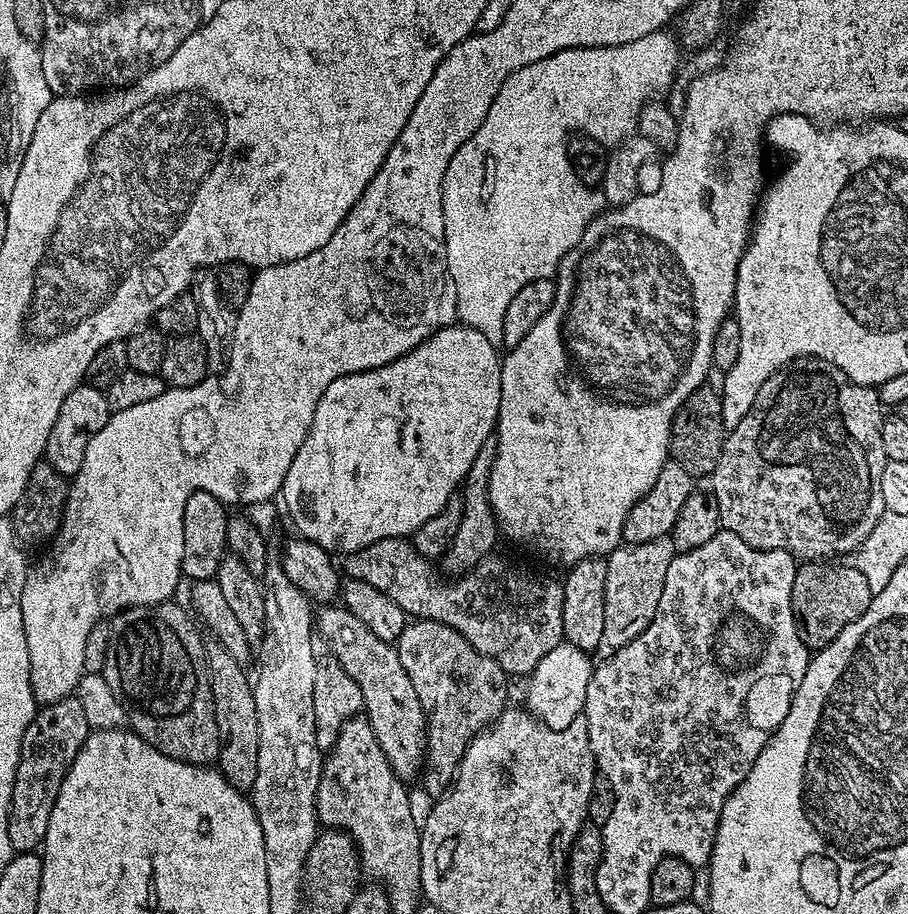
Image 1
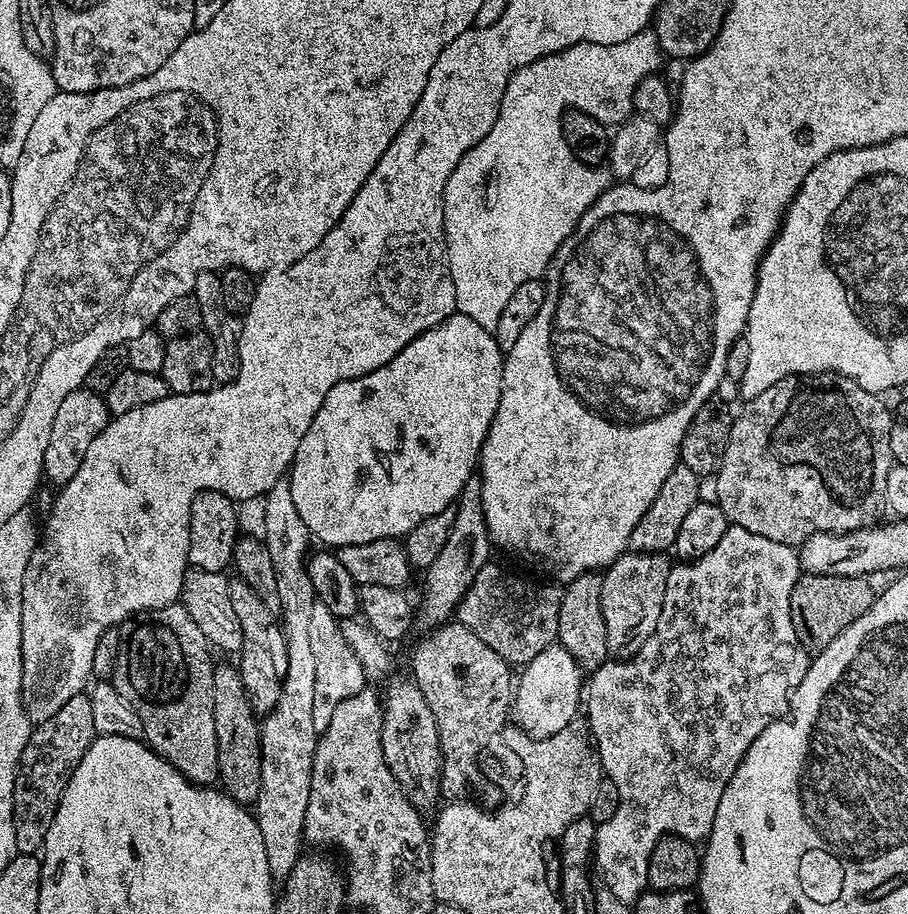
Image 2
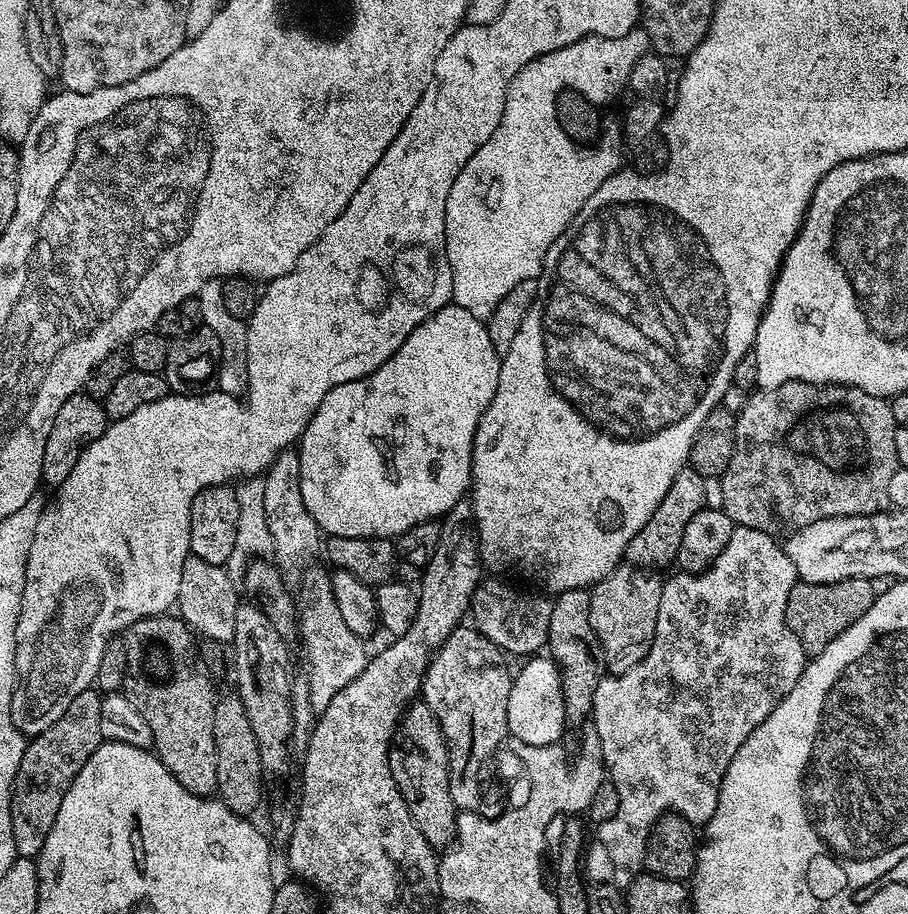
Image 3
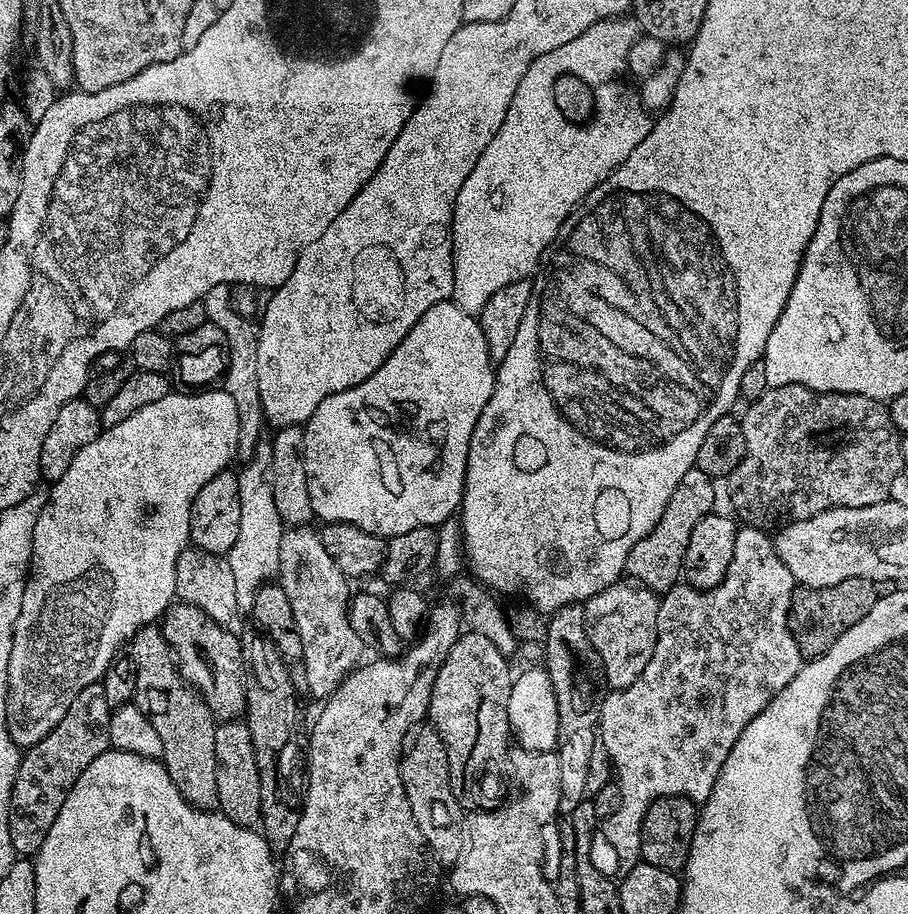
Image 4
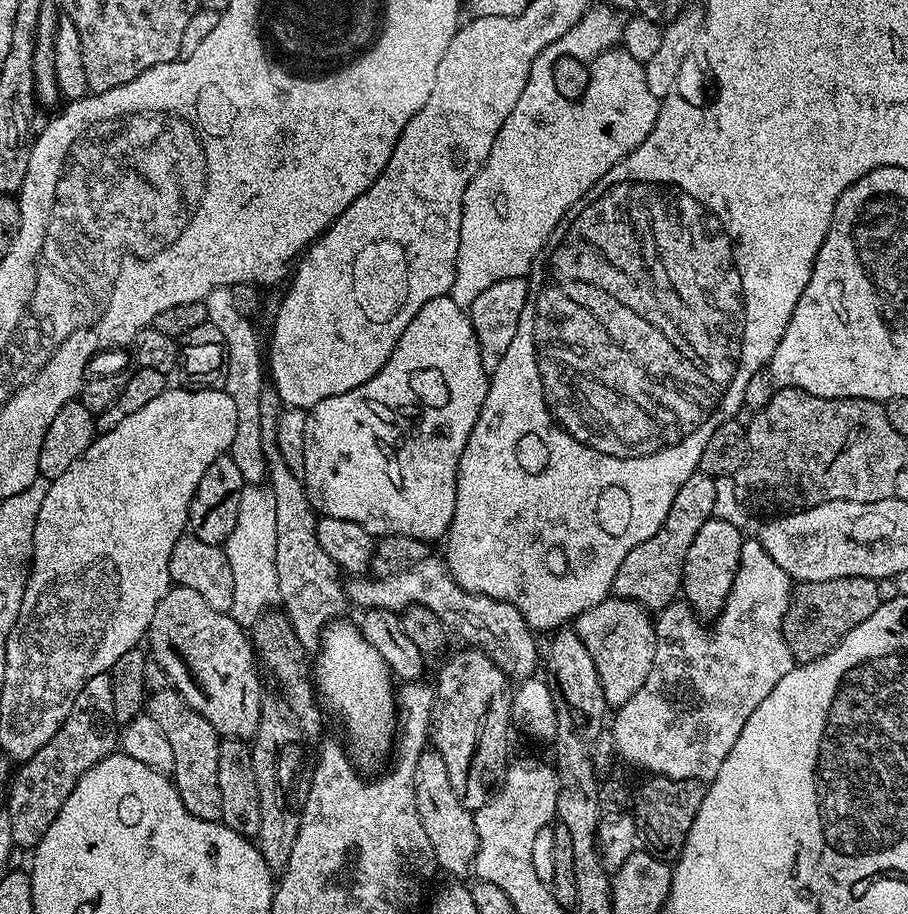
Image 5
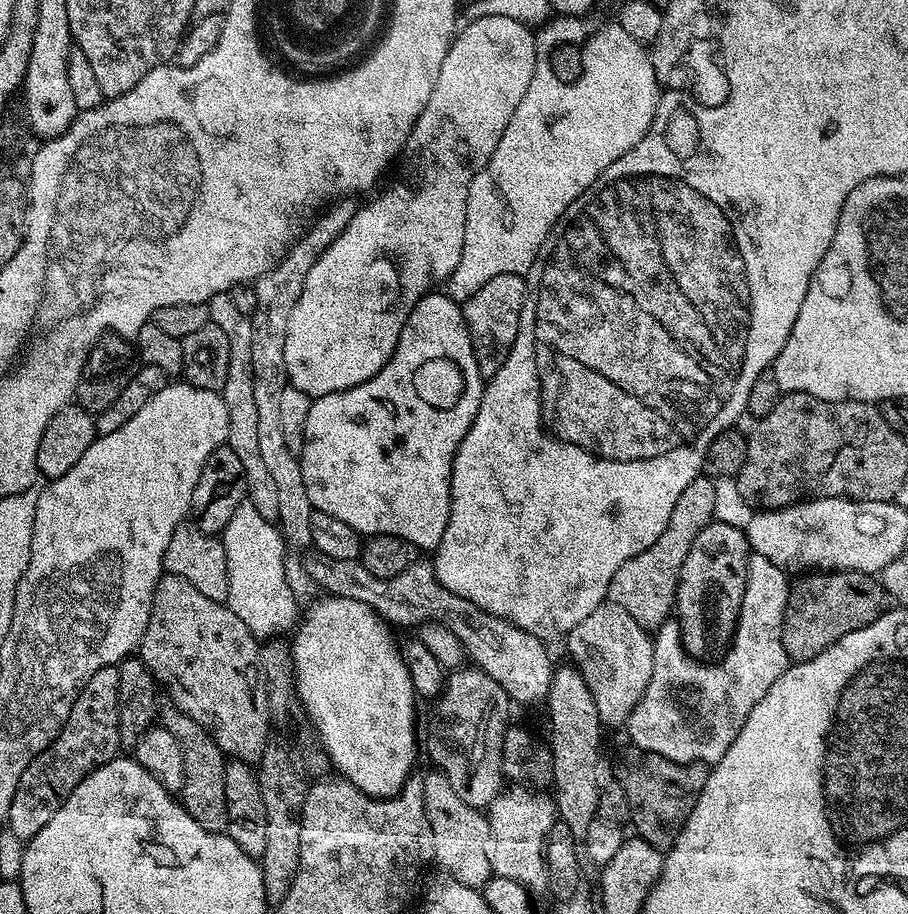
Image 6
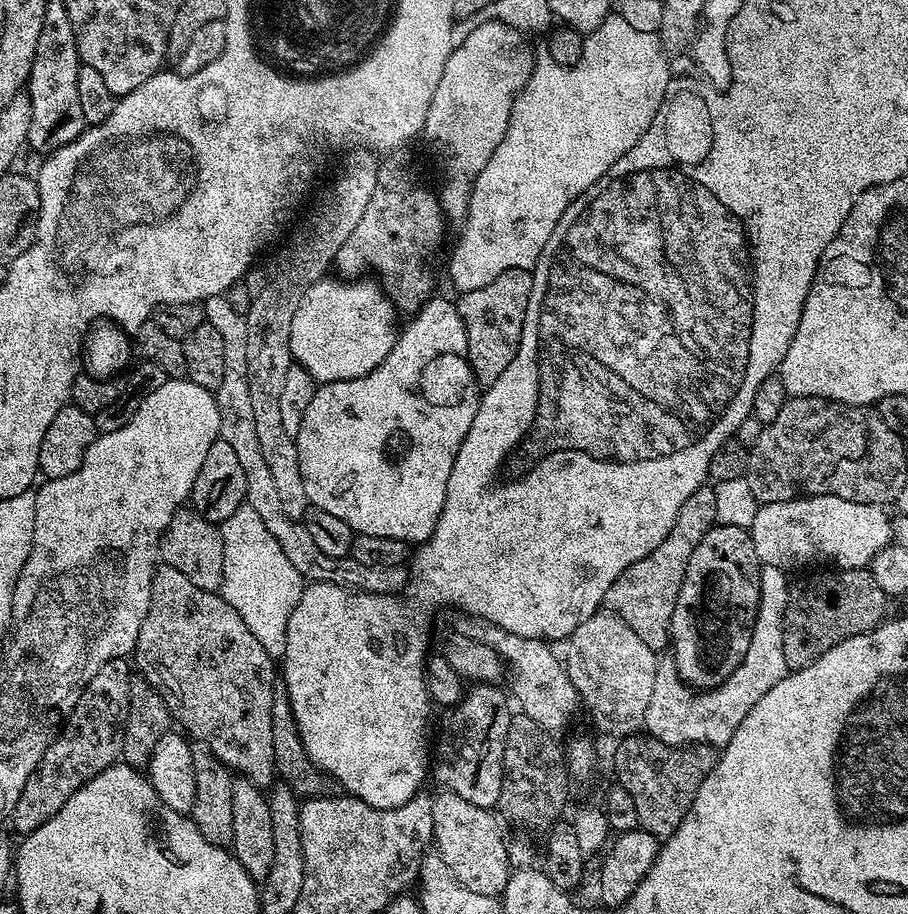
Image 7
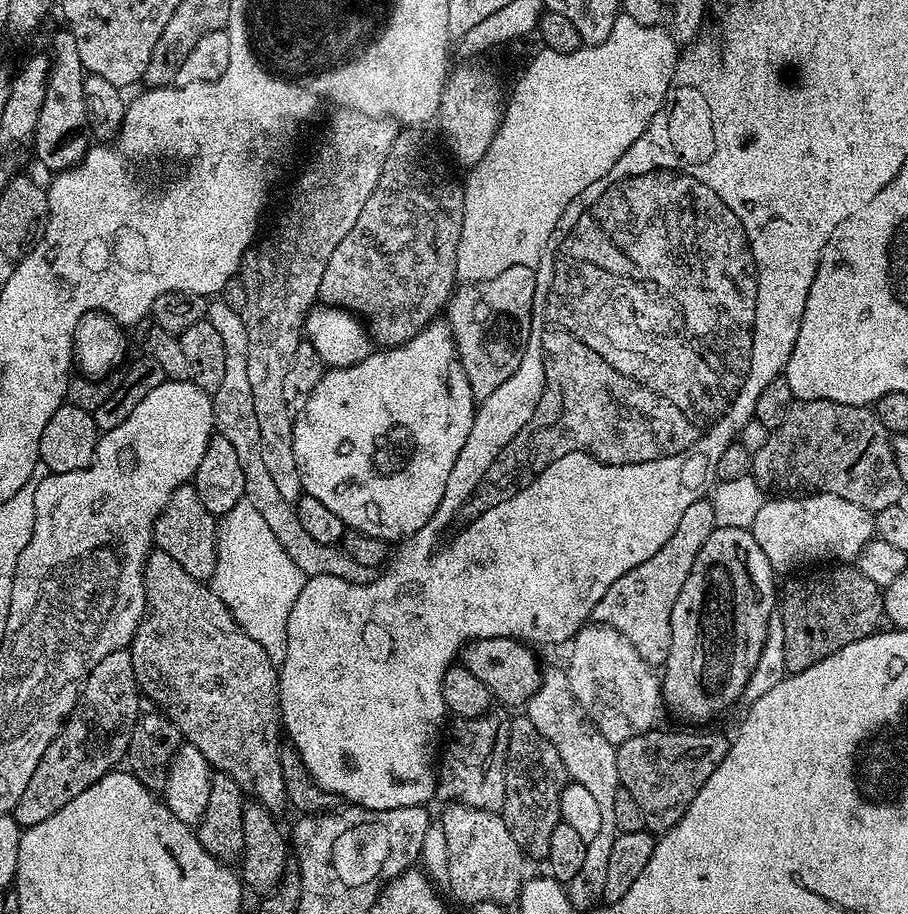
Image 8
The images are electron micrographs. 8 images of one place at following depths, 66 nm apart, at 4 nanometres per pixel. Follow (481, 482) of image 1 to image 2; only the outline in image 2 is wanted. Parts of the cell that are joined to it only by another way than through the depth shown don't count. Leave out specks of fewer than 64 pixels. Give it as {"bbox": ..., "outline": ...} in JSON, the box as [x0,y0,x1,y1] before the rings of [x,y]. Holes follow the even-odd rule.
{"bbox":[418,474,494,630],"outline":[[[473,474],[462,486],[454,505],[454,526],[450,530],[450,538],[446,538],[446,546],[438,553],[438,558],[430,562],[423,573],[424,597],[418,600],[418,620],[425,624],[425,629],[431,630],[453,619],[460,599],[470,590],[478,570],[489,563],[488,556],[494,552],[494,545],[488,536],[486,514],[482,510],[482,486],[479,475]]]}

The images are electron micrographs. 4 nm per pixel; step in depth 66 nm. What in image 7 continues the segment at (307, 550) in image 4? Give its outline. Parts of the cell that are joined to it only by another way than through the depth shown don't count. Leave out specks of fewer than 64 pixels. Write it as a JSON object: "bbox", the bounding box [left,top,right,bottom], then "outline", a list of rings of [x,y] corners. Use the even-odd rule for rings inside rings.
{"bbox":[246,164,377,522],"outline":[[[348,164],[340,172],[340,177],[324,192],[324,197],[316,204],[316,209],[308,216],[308,221],[289,238],[264,265],[253,266],[248,269],[246,283],[250,294],[250,310],[247,314],[248,345],[246,346],[246,362],[248,363],[248,381],[250,382],[250,403],[254,409],[254,431],[258,433],[258,442],[262,445],[262,458],[266,458],[266,467],[274,478],[278,498],[282,502],[282,510],[290,519],[297,522],[303,521],[309,510],[306,498],[306,486],[302,486],[302,470],[298,466],[298,450],[293,436],[286,434],[282,426],[282,389],[286,383],[286,373],[294,366],[290,342],[291,326],[294,314],[302,302],[310,285],[329,275],[330,269],[335,265],[338,250],[354,234],[354,226],[362,222],[362,214],[366,214],[366,206],[370,206],[370,198],[376,189],[377,165]]]}

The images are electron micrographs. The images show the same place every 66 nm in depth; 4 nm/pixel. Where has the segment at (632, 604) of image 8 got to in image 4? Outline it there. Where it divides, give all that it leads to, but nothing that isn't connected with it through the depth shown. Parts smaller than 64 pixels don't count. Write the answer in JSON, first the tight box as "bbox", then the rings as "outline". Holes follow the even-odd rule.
{"bbox":[624,467,713,594],"outline":[[[696,467],[686,470],[686,475],[682,477],[682,482],[678,482],[674,494],[670,494],[670,502],[666,502],[666,510],[662,510],[662,518],[658,518],[654,530],[646,534],[646,538],[642,538],[626,558],[624,571],[635,583],[649,588],[651,592],[663,594],[670,591],[681,579],[686,546],[690,546],[690,534],[694,534],[694,526],[698,526],[702,518],[713,515],[712,479],[713,477]]]}

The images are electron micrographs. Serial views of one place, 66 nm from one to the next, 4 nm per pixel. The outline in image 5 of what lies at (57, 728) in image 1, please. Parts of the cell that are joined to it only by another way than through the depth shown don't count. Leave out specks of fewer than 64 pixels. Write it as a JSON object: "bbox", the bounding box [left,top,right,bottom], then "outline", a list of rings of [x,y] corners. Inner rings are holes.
{"bbox":[6,672,118,849],"outline":[[[108,672],[94,674],[94,678],[78,690],[78,698],[74,698],[74,706],[70,706],[70,714],[66,714],[66,722],[62,722],[54,738],[50,738],[38,754],[23,761],[17,772],[15,769],[6,792],[6,815],[12,843],[17,849],[35,849],[46,830],[50,830],[50,822],[58,818],[58,810],[62,810],[66,798],[70,798],[70,790],[74,790],[82,774],[117,751],[116,696],[118,689],[112,684],[111,675]]]}

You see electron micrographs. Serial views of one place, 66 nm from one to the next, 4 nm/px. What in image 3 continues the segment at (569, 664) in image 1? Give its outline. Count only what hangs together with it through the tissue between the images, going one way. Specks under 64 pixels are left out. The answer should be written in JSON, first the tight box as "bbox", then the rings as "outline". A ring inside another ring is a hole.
{"bbox":[506,654,568,746],"outline":[[[536,654],[525,659],[512,678],[510,698],[506,702],[506,722],[511,739],[526,746],[550,746],[565,738],[564,724],[568,720],[564,705],[564,691],[560,665],[548,654]]]}

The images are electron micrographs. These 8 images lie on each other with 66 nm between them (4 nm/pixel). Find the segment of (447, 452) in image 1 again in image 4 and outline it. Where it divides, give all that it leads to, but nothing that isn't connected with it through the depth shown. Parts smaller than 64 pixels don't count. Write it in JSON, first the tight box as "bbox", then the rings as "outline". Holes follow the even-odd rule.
{"bbox":[303,299,496,538],"outline":[[[451,299],[442,300],[439,304],[430,306],[430,310],[426,310],[426,314],[422,314],[422,318],[418,318],[418,322],[414,322],[414,326],[410,326],[410,334],[406,334],[406,338],[402,338],[402,342],[398,342],[398,346],[390,354],[390,358],[386,362],[382,362],[382,366],[378,366],[378,370],[374,370],[374,374],[370,378],[366,378],[366,382],[358,382],[358,386],[354,386],[350,390],[342,390],[338,394],[330,394],[330,398],[322,398],[322,402],[318,402],[318,410],[314,410],[314,414],[310,414],[307,424],[303,425],[304,441],[306,442],[306,490],[310,494],[310,506],[312,507],[313,517],[317,521],[320,520],[320,522],[353,524],[370,534],[385,538],[397,536],[398,534],[406,534],[406,530],[436,528],[443,524],[445,520],[453,519],[457,515],[460,503],[464,497],[464,479],[466,478],[466,466],[468,465],[470,434],[474,434],[474,426],[478,426],[478,414],[482,414],[486,402],[490,402],[490,394],[494,390],[495,381],[496,369],[494,367],[494,361],[490,358],[490,350],[486,346],[486,334],[482,334],[482,326],[479,319],[473,313],[462,310],[457,304],[453,304]]]}

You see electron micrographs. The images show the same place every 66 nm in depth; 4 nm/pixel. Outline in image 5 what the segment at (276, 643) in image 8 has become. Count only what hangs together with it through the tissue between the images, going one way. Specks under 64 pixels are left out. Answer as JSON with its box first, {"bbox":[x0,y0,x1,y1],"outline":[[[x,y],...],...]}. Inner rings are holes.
{"bbox":[222,484,279,626],"outline":[[[258,484],[247,485],[238,502],[238,522],[234,522],[234,530],[230,530],[228,539],[222,545],[230,562],[230,574],[234,574],[230,615],[241,626],[250,626],[279,601],[278,574],[274,562],[274,546],[277,542],[278,522],[274,522],[274,498],[271,491]]]}

